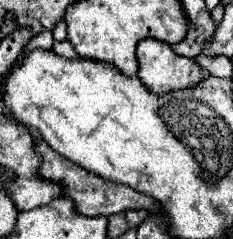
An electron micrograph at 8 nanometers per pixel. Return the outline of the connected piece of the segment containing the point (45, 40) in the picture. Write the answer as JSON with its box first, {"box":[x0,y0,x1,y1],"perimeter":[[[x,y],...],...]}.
{"box":[17,32,53,64],"perimeter":[[[41,32],[39,36],[35,36],[35,38],[31,38],[31,42],[23,48],[23,52],[21,52],[21,56],[19,56],[19,60],[17,60],[17,64],[23,60],[23,56],[25,54],[29,54],[31,50],[35,50],[35,48],[43,48],[43,50],[53,50],[53,38],[51,38],[51,32]]]}

